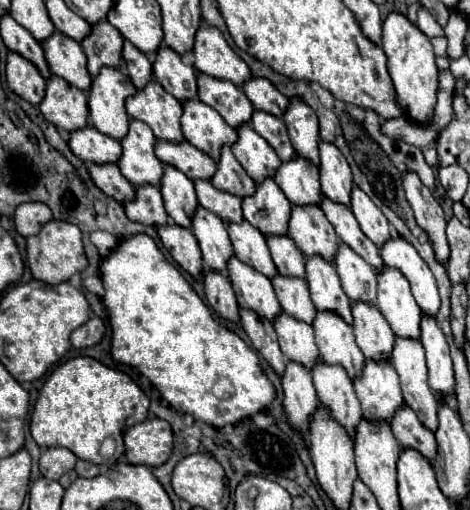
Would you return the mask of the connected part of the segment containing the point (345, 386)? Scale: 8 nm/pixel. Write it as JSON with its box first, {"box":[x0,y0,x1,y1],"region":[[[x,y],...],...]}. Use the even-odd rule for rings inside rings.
{"box":[312,359,362,433],"region":[[[316,359],[312,377],[318,399],[324,401],[324,405],[332,409],[332,417],[336,417],[336,421],[340,421],[340,425],[352,433],[352,425],[360,421],[362,411],[346,369],[342,365],[328,365],[322,359]]]}

